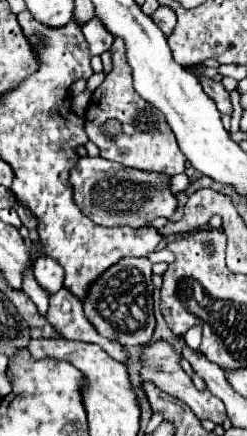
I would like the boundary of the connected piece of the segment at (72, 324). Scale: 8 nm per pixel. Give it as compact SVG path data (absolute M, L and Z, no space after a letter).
M62 287L58 293L50 295L50 307L46 311L46 321L64 339L74 339L74 341L84 341L84 343L96 343L110 357L114 357L116 361L126 361L122 345L114 343L112 339L104 339L102 335L98 335L98 331L84 317L82 303L76 301L74 295L66 287Z

